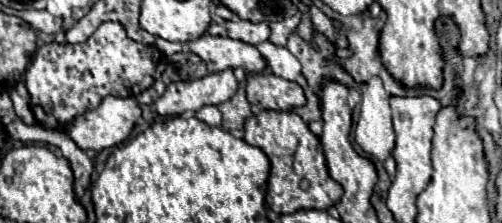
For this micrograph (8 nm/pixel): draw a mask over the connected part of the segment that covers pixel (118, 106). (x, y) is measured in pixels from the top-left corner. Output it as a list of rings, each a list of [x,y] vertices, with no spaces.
[[[108,95],[108,97],[102,99],[100,107],[92,109],[92,111],[86,111],[78,119],[74,119],[66,127],[66,133],[68,133],[68,137],[74,139],[74,143],[80,149],[84,149],[84,151],[88,151],[88,149],[102,151],[102,149],[108,149],[108,147],[114,147],[114,145],[126,141],[128,135],[130,135],[130,131],[134,129],[136,121],[140,117],[142,117],[142,109],[140,109],[140,105],[138,105],[138,101],[134,97],[124,97],[122,99],[122,97]]]

